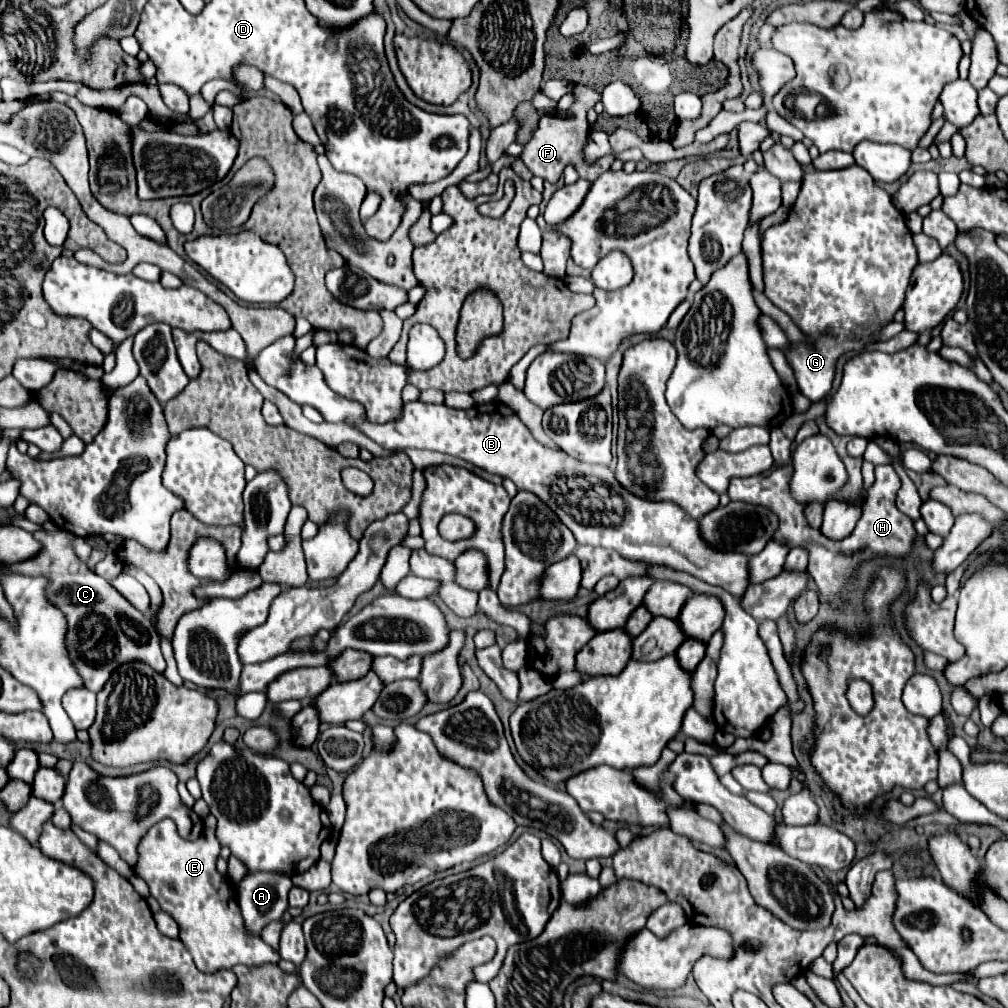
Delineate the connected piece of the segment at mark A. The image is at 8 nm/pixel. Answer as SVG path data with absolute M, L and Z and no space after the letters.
M248 872L238 884L238 904L246 922L246 928L254 934L272 922L282 920L288 908L288 890L292 888L290 876L278 876L278 872Z

